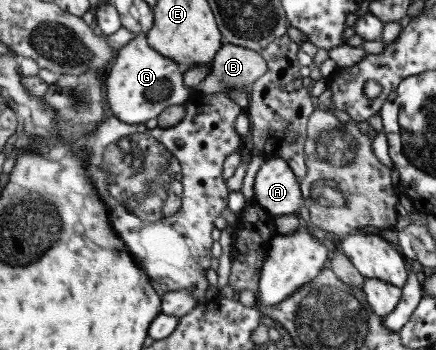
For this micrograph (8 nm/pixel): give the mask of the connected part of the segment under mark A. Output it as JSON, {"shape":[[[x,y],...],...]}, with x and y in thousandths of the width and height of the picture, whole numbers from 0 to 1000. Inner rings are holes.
{"shape":[[[624,449],[594,474],[580,520],[583,574],[624,623],[674,611],[695,586],[683,517],[656,460]]]}

